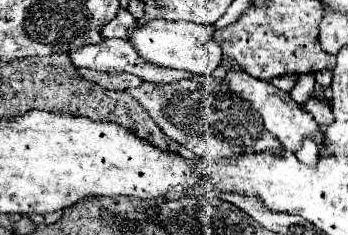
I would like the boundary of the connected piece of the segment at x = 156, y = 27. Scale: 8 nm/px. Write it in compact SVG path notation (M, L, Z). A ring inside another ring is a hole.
M164 19L150 21L142 29L134 29L128 41L150 63L156 63L160 67L174 67L190 73L200 73L200 75L212 75L224 57L222 49L212 37L212 27L196 25L188 21L164 21Z

